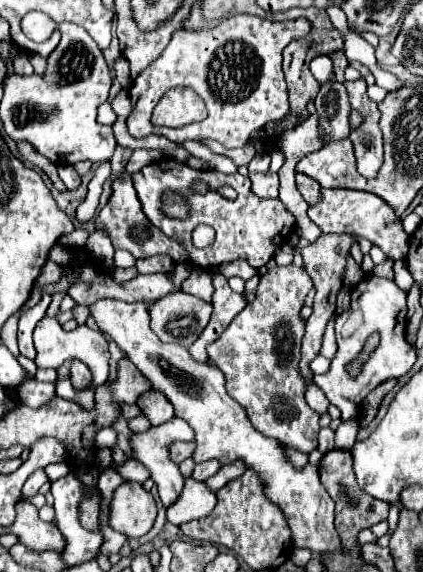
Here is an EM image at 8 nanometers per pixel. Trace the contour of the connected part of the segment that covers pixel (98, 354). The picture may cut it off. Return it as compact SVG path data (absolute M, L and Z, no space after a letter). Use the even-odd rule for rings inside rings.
M52 317L38 321L34 329L34 349L36 349L36 367L60 367L66 359L80 359L86 363L94 377L94 387L100 387L108 379L108 343L100 331L92 331L86 325L78 325L74 331L64 331L60 323Z

